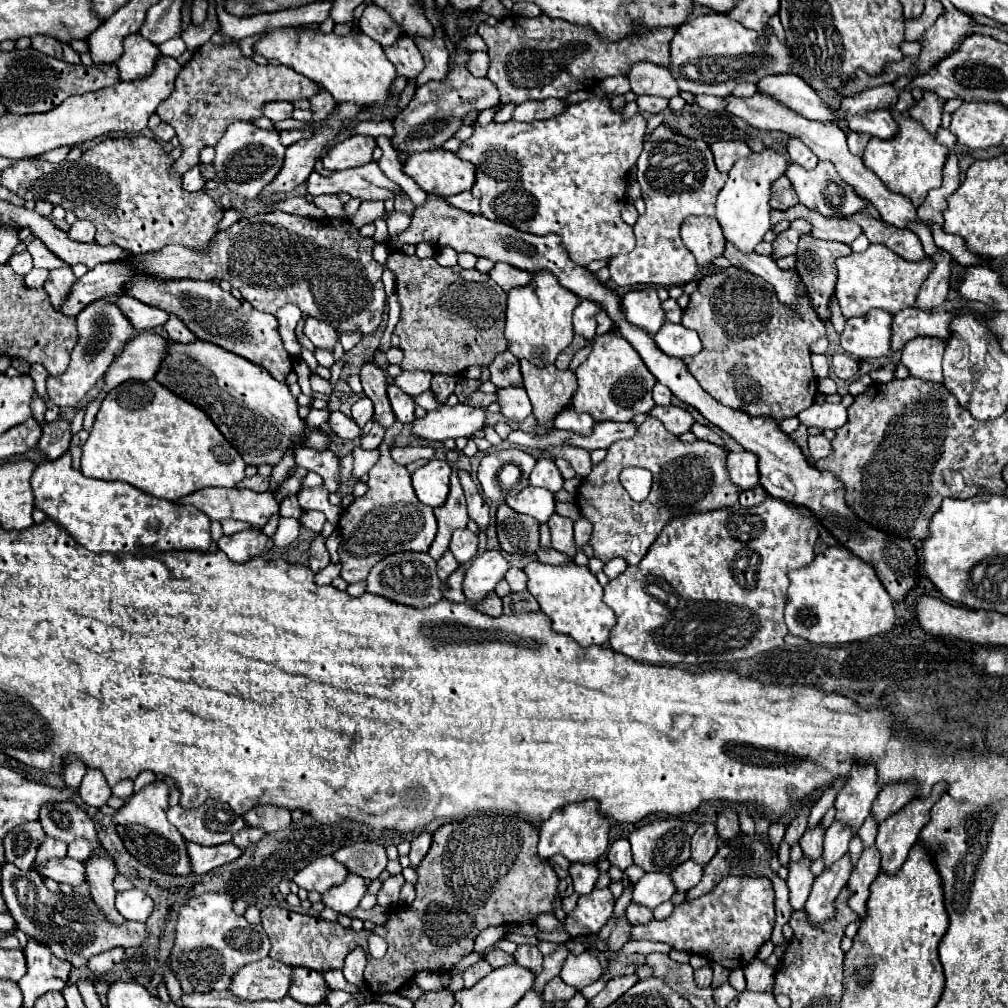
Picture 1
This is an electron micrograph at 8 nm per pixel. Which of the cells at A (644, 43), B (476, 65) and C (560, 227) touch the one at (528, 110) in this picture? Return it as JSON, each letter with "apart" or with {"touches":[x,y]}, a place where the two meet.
{"A":{"touches":[540,99]},"B":"apart","C":{"touches":[541,119]}}

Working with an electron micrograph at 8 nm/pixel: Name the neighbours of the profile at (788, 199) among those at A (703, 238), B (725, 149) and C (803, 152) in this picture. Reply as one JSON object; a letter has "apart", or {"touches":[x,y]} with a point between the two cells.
{"A":"apart","B":"apart","C":"apart"}

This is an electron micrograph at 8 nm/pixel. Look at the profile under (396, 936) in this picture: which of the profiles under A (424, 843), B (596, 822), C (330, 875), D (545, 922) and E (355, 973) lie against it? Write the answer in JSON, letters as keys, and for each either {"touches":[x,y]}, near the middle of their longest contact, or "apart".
{"A":{"touches":[427,851]},"B":{"touches":[536,849]},"C":"apart","D":{"touches":[542,913]},"E":{"touches":[364,967]}}

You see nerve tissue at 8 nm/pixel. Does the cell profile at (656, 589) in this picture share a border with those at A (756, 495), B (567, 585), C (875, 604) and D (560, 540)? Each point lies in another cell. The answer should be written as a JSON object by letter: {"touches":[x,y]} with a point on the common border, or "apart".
{"A":{"touches":[753,505]},"B":{"touches":[614,614]},"C":{"touches":[787,590]},"D":"apart"}

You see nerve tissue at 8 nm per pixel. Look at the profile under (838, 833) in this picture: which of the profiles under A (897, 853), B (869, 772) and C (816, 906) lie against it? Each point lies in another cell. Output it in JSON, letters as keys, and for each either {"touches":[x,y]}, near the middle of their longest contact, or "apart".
{"A":"apart","B":{"touches":[845,826]},"C":{"touches":[837,860]}}

